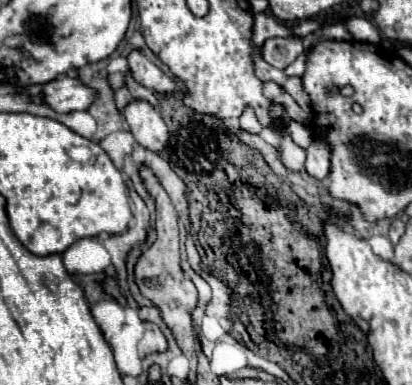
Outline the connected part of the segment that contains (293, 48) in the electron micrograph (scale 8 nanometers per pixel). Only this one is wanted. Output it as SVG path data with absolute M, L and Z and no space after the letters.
M293 35L293 37L273 37L267 39L261 47L261 57L277 67L277 69L285 69L289 63L293 63L297 59L297 55L301 55L303 51L303 41L301 37Z

